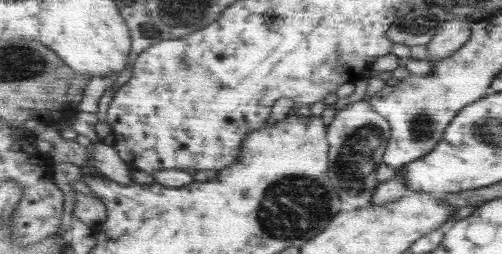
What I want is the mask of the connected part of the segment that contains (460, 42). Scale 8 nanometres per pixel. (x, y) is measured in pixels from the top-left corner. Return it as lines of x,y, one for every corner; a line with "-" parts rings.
466,19
447,20
440,26
433,39
426,45
430,58
449,58
468,42
472,34
472,24

